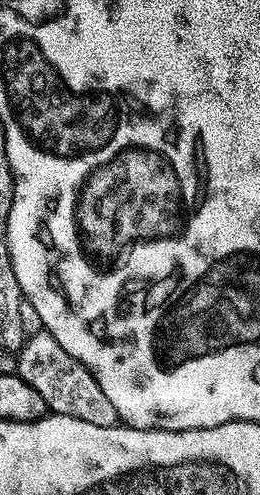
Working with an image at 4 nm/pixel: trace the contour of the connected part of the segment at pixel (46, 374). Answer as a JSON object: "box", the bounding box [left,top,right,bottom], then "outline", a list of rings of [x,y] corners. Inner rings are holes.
{"box":[16,332,119,425],"outline":[[[41,332],[27,337],[16,355],[18,375],[28,384],[32,384],[32,388],[36,388],[40,396],[44,396],[49,413],[72,416],[76,420],[88,420],[88,424],[119,425],[116,408],[108,404],[108,396],[104,396],[100,384],[96,384],[92,372],[88,372],[88,368],[84,368],[80,360],[68,356],[68,352],[60,348],[60,344],[51,334]]]}

